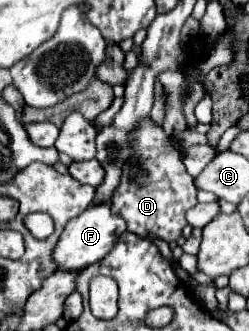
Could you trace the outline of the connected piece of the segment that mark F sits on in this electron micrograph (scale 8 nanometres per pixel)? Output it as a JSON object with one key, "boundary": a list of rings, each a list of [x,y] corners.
{"boundary":[[[93,205],[85,213],[69,221],[69,225],[65,225],[53,249],[53,261],[61,271],[81,271],[101,261],[101,257],[109,253],[109,249],[113,247],[113,241],[117,241],[121,233],[125,233],[125,221],[121,221],[121,217],[113,217],[109,205]]]}

